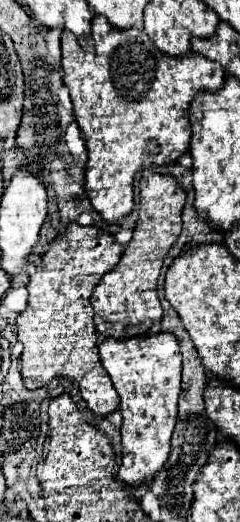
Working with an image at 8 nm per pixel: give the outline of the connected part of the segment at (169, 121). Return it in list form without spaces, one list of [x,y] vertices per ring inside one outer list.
[[[92,19],[92,51],[86,51],[78,45],[76,37],[70,31],[62,33],[62,69],[64,69],[64,85],[70,91],[74,117],[78,127],[82,129],[88,163],[86,163],[86,193],[94,207],[94,211],[110,225],[120,225],[128,213],[132,211],[132,181],[138,171],[146,165],[156,163],[156,157],[148,157],[144,153],[144,145],[148,139],[156,139],[162,149],[170,151],[162,165],[174,163],[180,155],[188,151],[190,143],[190,123],[188,123],[188,105],[198,93],[216,93],[224,87],[224,71],[218,63],[188,53],[184,57],[168,57],[160,53],[154,43],[146,37],[144,31],[114,31],[106,19]]]

